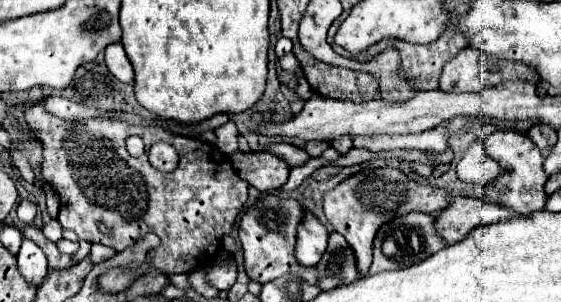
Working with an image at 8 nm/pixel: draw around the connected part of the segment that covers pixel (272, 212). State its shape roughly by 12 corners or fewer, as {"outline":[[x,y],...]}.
{"outline":[[260,197],[240,221],[246,275],[286,273],[311,285],[316,267],[294,255],[304,207]]}

